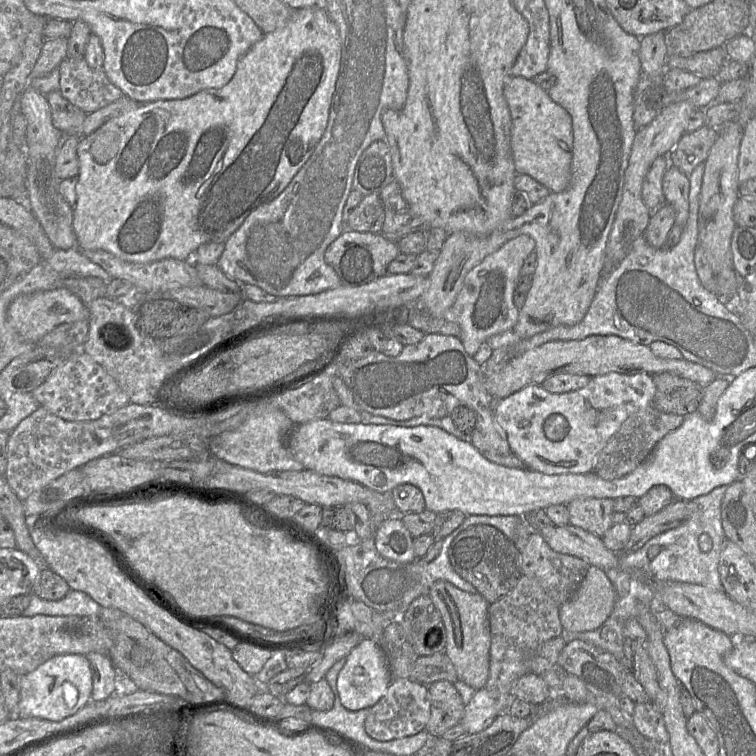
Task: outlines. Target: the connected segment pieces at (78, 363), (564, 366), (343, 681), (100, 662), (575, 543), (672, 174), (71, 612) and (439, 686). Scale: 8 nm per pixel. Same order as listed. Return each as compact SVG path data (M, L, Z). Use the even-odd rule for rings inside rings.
M79 350L57 367L39 387L32 391L40 406L67 421L96 420L126 406L127 394L88 354Z
M589 336L583 340L551 341L511 358L498 372L485 376L484 384L494 399L503 399L529 385L541 385L558 374L595 377L609 373L656 375L670 372L694 381L703 388L718 376L710 369L685 359L663 359L655 356L649 346L640 345L617 336Z
M364 638L345 659L345 665L337 678L337 689L342 705L350 711L371 708L385 695L392 682L388 661L382 648L377 640Z
M107 654L86 655L92 671L91 701L103 701L116 691L116 669Z
M551 524L539 533L554 551L579 557L590 566L602 570L620 566L619 553L609 550L600 537L579 527L571 524L565 526Z
M670 165L663 176L662 189L666 203L675 210L675 224L684 227L689 217L690 180L688 176Z
M70 590L65 597L57 601L45 600L35 594L30 594L29 606L22 616L79 616L98 617L101 606L88 594Z
M447 680L433 682L427 687L430 717L425 730L432 738L439 738L448 729L460 723L466 705L454 684Z

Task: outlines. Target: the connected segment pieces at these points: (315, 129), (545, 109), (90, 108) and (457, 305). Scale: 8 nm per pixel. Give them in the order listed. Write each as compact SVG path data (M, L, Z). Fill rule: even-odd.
M321 4L312 7L295 9L289 19L277 30L264 34L263 38L255 43L238 61L237 68L232 79L220 88L209 88L201 90L187 98L174 100L158 100L154 102L138 103L135 107L121 112L118 116L109 119L91 134L80 138L77 146L77 156L79 160L79 172L76 184L76 202L73 207L73 231L77 239L77 244L82 249L104 250L116 257L132 263L150 263L165 258L175 258L179 260L190 260L193 252L204 243L219 242L224 243L226 239L243 223L245 218L258 206L270 202L276 198L291 182L301 167L307 162L320 141L328 124L332 97L335 92L336 82L341 68L341 39L335 23L330 19L326 10Z
M511 75L505 82L503 94L511 115L510 147L516 173L531 176L552 193L566 190L570 183L573 149L573 129L570 114L555 103L539 85L521 76Z
M65 58L60 63L60 93L86 114L93 113L125 96L107 77L103 68L89 67L85 58Z
M520 235L485 257L466 275L463 287L450 309L450 317L459 325L459 339L470 357L491 336L513 330L518 322L520 310L513 302L513 294L524 260L534 250L534 239L528 235Z

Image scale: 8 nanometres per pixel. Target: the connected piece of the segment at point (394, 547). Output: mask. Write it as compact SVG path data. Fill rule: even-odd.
M402 516L383 521L374 535L374 548L383 557L400 563L415 561L414 537L405 527Z

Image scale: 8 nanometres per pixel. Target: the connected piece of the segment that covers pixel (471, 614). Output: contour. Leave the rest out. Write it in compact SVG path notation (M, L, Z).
M437 580L428 592L439 610L446 630L445 654L452 661L462 681L477 691L484 688L489 677L491 634L488 618L489 603L480 593L469 593L448 581Z

